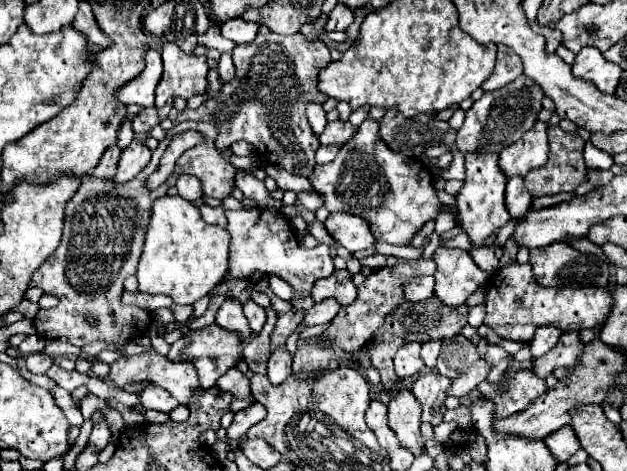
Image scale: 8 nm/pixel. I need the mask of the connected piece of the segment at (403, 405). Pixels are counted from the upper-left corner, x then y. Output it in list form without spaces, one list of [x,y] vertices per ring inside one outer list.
[[[400,389],[392,395],[388,403],[390,427],[398,435],[400,443],[408,447],[414,455],[420,455],[424,451],[420,445],[420,415],[422,405],[410,393],[410,389]]]

